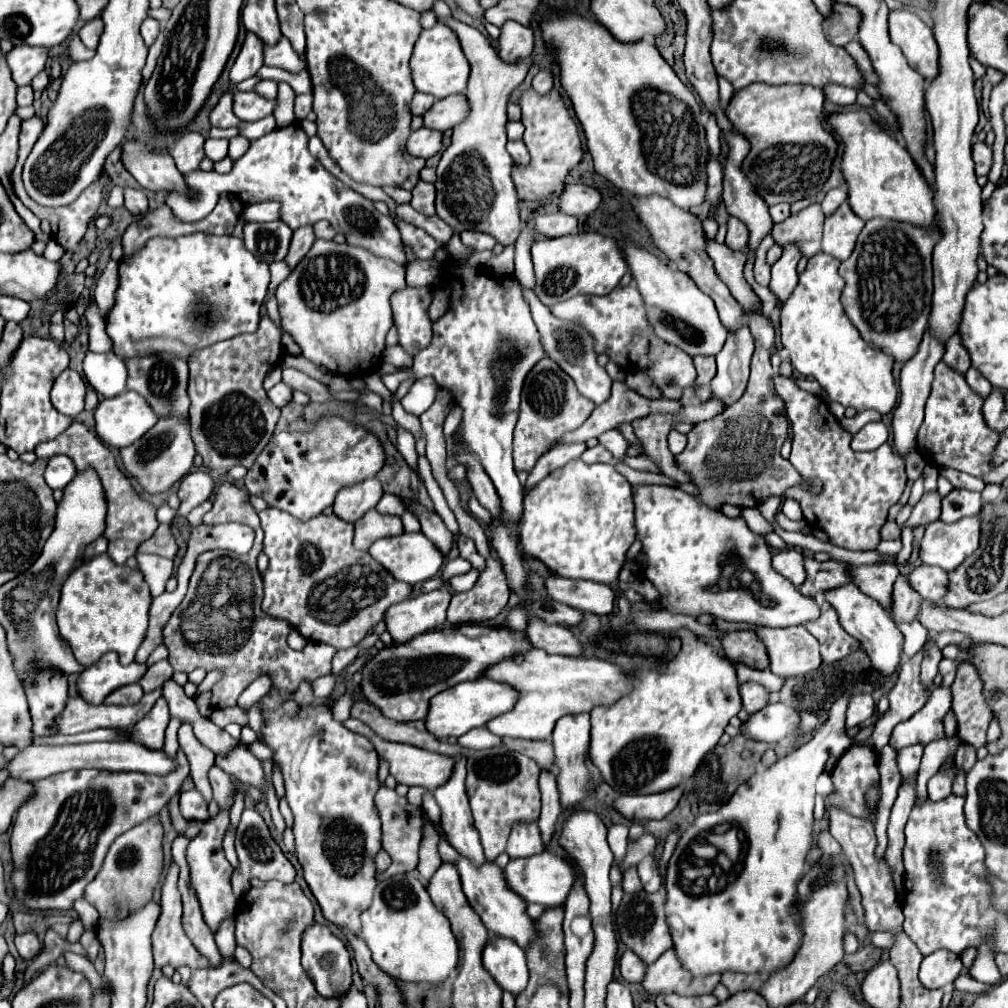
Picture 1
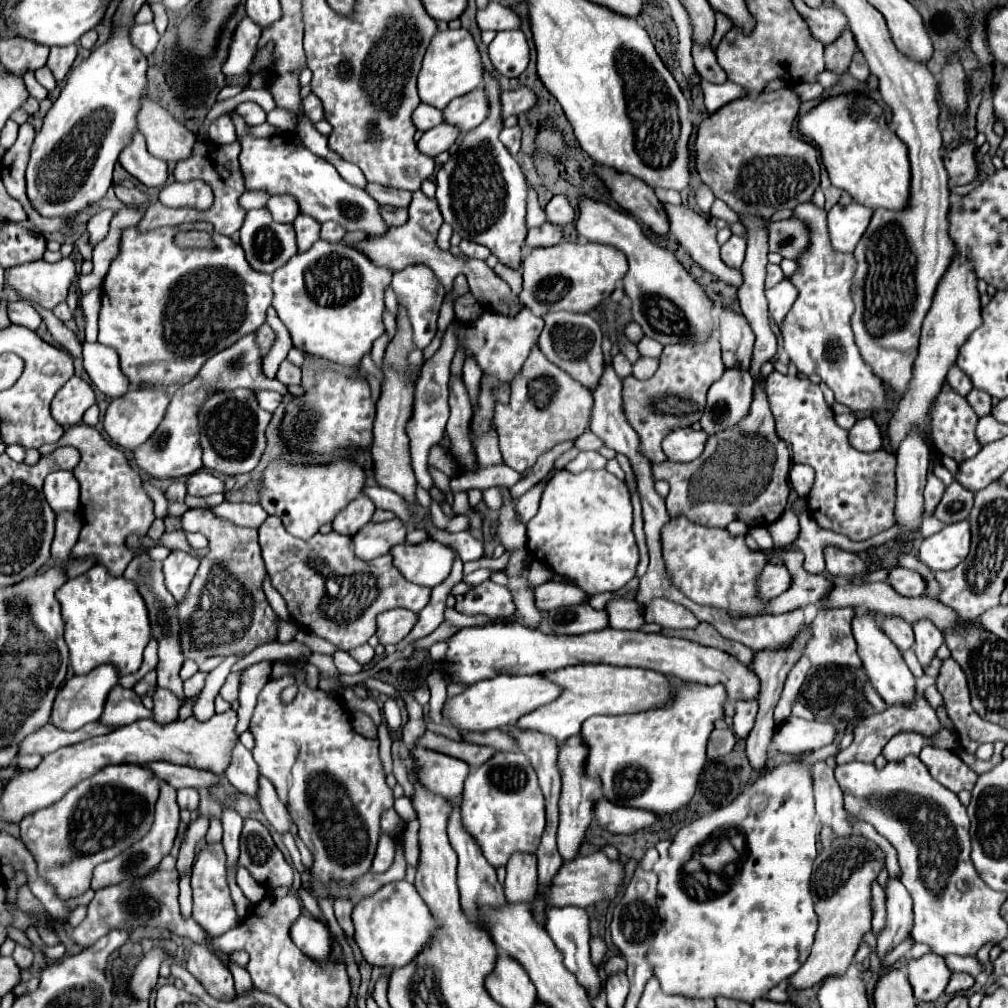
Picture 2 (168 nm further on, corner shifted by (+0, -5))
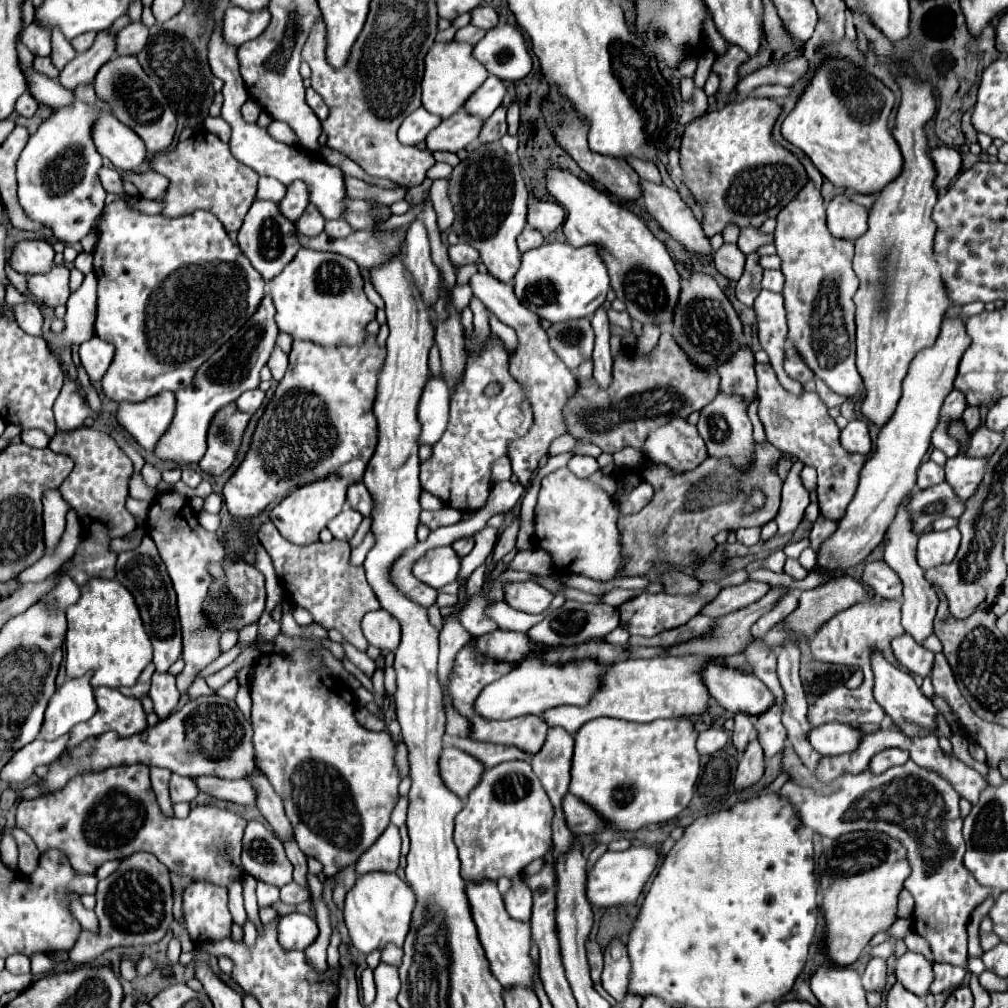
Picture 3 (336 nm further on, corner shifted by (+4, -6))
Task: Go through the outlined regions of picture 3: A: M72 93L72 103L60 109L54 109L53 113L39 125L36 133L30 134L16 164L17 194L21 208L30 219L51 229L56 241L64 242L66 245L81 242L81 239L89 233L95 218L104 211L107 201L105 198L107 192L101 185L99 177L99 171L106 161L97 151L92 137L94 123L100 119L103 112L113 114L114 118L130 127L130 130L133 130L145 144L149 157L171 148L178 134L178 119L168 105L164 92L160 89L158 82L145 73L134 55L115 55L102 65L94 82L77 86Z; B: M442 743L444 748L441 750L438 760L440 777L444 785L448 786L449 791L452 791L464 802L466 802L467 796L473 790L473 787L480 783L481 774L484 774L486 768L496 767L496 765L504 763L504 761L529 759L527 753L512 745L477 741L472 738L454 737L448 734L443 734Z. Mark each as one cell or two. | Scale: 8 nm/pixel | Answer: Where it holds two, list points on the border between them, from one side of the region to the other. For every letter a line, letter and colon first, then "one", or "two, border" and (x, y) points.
A: two, border (94, 82), (93, 90), (96, 96), (110, 113)
B: two, border (444, 747), (453, 746), (466, 751), (485, 768)

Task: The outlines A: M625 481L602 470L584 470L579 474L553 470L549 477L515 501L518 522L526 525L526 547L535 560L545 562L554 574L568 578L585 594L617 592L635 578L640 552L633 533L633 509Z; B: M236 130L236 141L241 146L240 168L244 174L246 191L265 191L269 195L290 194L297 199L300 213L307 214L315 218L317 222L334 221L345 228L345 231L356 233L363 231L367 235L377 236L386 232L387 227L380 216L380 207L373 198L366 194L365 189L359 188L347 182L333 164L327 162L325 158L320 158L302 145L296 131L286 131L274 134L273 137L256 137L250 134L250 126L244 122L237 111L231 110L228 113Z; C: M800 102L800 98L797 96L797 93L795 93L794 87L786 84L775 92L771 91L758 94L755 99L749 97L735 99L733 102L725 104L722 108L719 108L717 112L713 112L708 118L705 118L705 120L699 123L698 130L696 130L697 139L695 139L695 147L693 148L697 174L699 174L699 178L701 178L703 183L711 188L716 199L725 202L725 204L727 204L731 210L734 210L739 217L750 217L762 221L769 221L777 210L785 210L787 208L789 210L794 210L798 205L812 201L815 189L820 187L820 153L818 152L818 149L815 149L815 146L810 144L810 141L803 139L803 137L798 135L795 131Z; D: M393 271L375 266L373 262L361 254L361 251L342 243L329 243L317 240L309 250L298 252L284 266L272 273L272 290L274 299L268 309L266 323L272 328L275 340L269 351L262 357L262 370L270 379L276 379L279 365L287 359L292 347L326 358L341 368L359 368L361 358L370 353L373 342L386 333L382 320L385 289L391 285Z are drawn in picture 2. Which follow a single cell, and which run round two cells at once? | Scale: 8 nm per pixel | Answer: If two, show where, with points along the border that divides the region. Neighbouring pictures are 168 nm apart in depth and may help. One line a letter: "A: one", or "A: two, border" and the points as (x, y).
A: two, border (545, 481), (537, 511), (528, 520), (526, 525)
B: one
C: one
D: two, border (271, 307), (276, 311), (278, 318), (288, 331), (293, 346)

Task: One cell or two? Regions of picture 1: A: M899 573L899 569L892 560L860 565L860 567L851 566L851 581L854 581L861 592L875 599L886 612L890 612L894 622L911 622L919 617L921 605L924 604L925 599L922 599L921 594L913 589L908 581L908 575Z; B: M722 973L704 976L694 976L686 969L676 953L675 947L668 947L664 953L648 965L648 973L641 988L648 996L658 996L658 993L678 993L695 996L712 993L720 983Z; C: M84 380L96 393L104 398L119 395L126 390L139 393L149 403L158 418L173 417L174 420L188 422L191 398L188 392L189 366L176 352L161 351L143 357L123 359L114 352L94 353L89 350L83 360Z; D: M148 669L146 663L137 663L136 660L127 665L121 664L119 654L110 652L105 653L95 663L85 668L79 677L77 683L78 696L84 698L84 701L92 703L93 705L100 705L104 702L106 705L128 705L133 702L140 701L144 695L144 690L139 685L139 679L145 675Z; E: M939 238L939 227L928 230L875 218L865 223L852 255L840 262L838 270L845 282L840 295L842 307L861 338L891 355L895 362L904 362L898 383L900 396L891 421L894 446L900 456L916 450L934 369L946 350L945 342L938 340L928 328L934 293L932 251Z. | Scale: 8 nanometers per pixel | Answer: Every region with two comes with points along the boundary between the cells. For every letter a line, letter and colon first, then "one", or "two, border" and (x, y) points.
A: two, border (898, 573), (892, 588), (891, 612)
B: one
C: two, border (124, 359), (123, 362), (127, 370), (127, 389)
D: two, border (138, 682), (130, 682), (118, 686), (104, 701)
E: two, border (927, 327), (923, 332), (916, 351), (904, 362)

